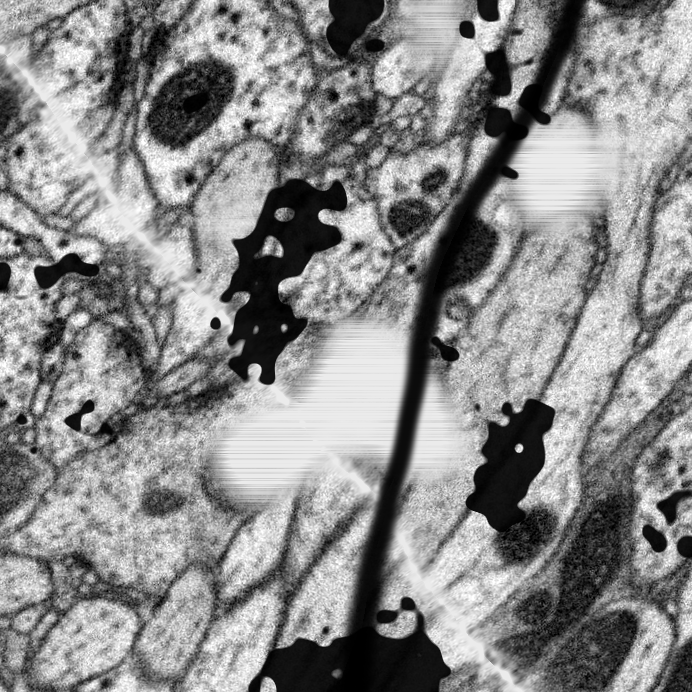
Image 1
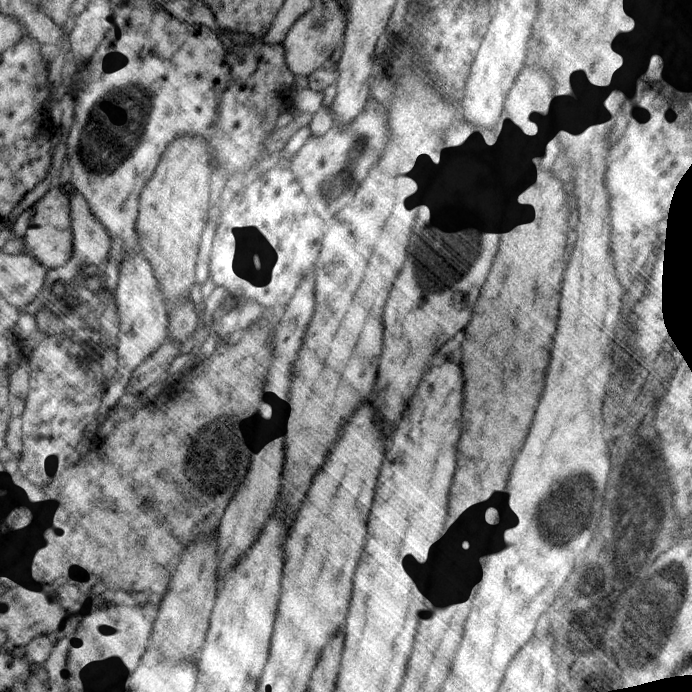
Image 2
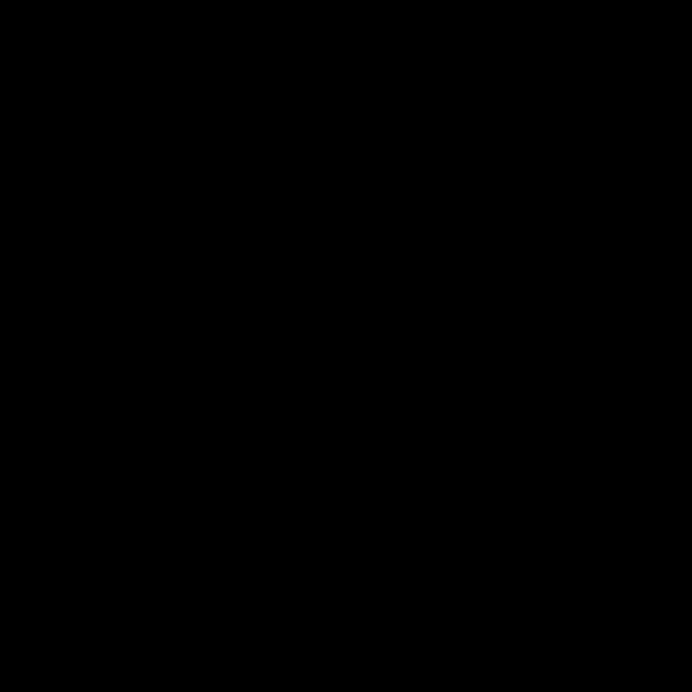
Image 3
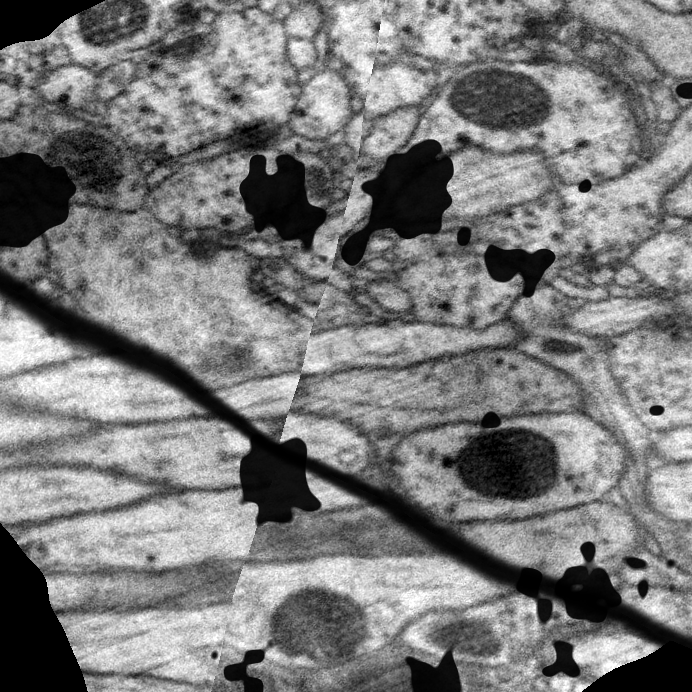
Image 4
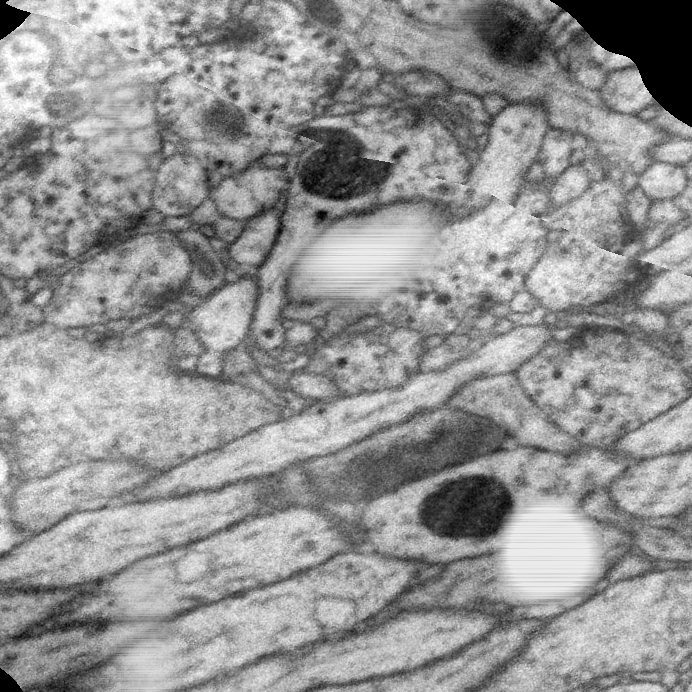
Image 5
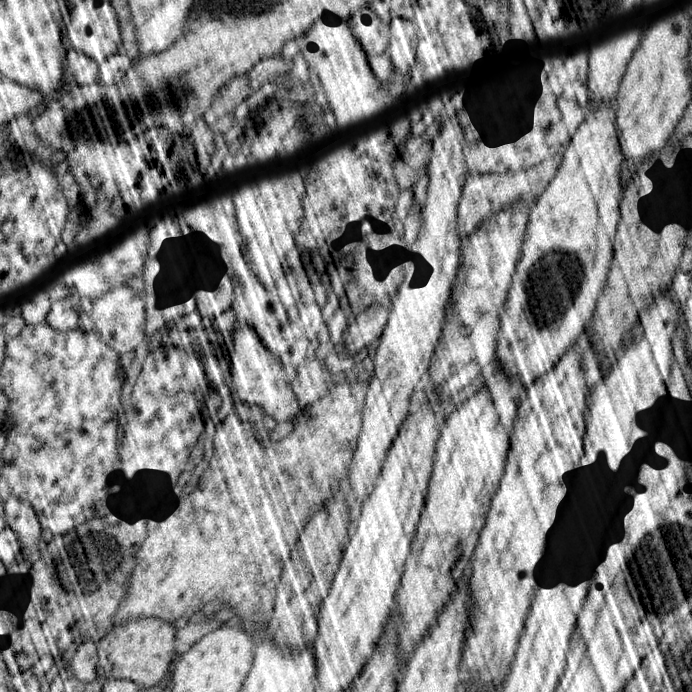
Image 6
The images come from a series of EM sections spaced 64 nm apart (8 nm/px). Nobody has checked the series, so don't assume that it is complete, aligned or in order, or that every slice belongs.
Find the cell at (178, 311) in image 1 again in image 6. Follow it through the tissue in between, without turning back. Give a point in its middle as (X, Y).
(256, 377)

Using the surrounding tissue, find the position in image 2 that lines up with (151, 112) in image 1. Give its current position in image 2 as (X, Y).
(82, 140)

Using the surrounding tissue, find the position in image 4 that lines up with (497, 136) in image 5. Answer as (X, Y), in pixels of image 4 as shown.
(675, 129)

